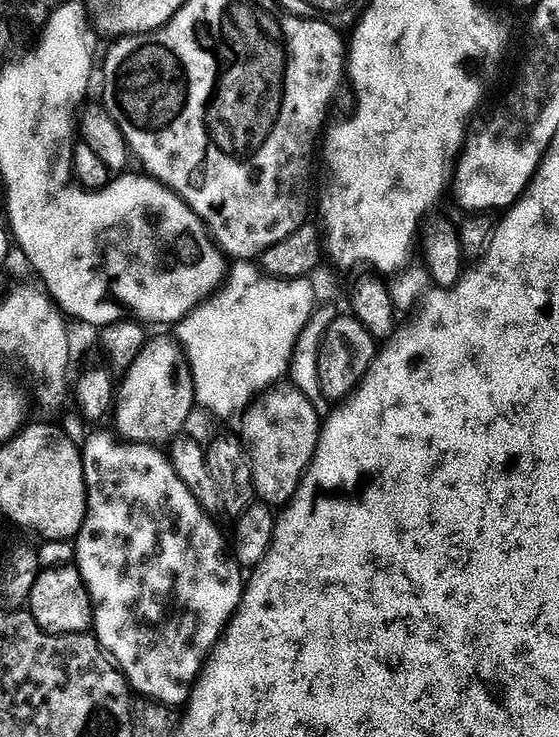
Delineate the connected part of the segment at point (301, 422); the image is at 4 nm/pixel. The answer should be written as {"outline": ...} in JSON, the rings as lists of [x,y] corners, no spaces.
{"outline":[[[273,386],[243,413],[243,443],[252,461],[254,486],[259,503],[273,510],[292,503],[318,450],[322,416],[316,413],[312,400],[296,388]]]}

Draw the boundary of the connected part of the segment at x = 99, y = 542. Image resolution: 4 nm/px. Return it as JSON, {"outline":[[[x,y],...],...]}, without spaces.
{"outline":[[[111,431],[96,432],[85,444],[82,444],[84,457],[84,477],[88,487],[88,509],[84,525],[80,527],[80,535],[75,537],[76,560],[75,567],[79,568],[82,578],[86,582],[88,592],[92,595],[94,609],[94,635],[101,646],[108,651],[108,655],[119,664],[125,678],[137,693],[146,696],[149,701],[169,706],[184,706],[188,697],[192,695],[193,687],[204,671],[204,663],[216,649],[225,628],[232,621],[232,616],[238,610],[240,599],[244,597],[246,580],[241,569],[224,553],[224,536],[216,526],[217,521],[198,506],[194,494],[186,490],[186,482],[178,478],[171,459],[164,456],[159,447],[150,447],[145,444],[131,444],[117,438]]]}

